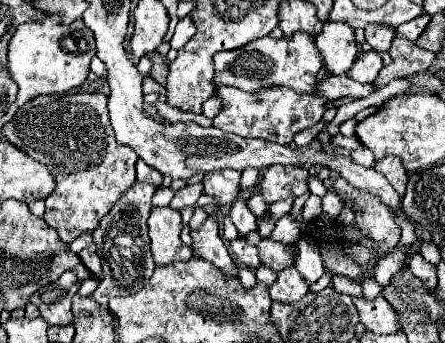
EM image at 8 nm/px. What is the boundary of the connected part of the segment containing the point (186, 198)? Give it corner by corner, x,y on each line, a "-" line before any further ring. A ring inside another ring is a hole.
198,182
198,184
188,184
188,186
184,186
182,190
176,192
176,196
172,198
172,204
170,204
170,206
176,208
176,210
182,210
184,206
194,206
202,192
204,192
202,182

